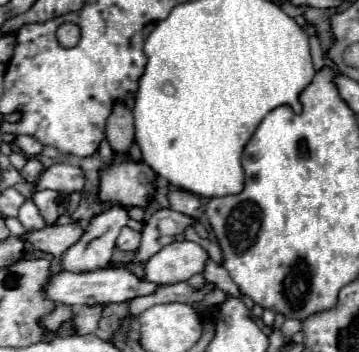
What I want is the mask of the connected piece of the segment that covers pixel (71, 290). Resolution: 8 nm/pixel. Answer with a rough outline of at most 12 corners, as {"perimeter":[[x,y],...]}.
{"perimeter":[[126,267],[60,271],[44,285],[50,301],[130,301],[158,285]]}

